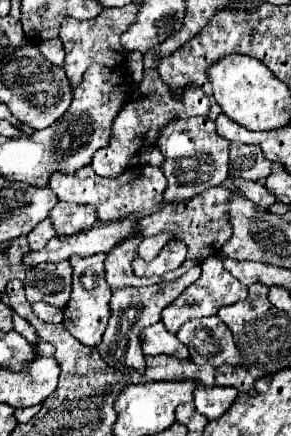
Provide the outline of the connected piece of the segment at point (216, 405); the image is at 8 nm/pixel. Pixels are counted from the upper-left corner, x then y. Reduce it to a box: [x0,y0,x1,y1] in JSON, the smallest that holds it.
[195,386,237,420]

